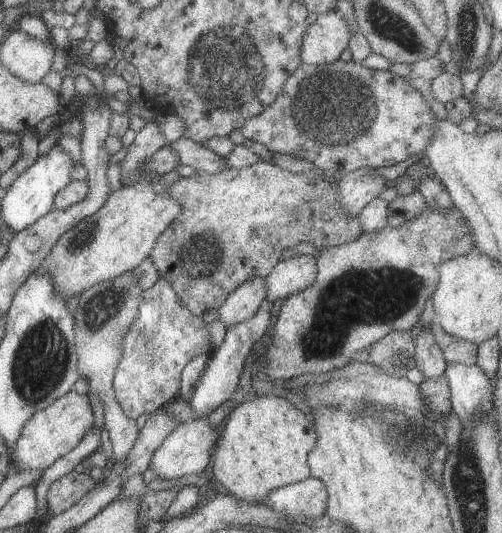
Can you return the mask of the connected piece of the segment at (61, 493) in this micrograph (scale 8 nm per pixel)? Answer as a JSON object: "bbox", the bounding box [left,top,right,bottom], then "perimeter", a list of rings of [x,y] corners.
{"bbox":[47,472,96,515],"perimeter":[[[70,472],[53,482],[47,493],[51,515],[60,515],[71,508],[82,496],[96,487],[96,480],[88,472]]]}

